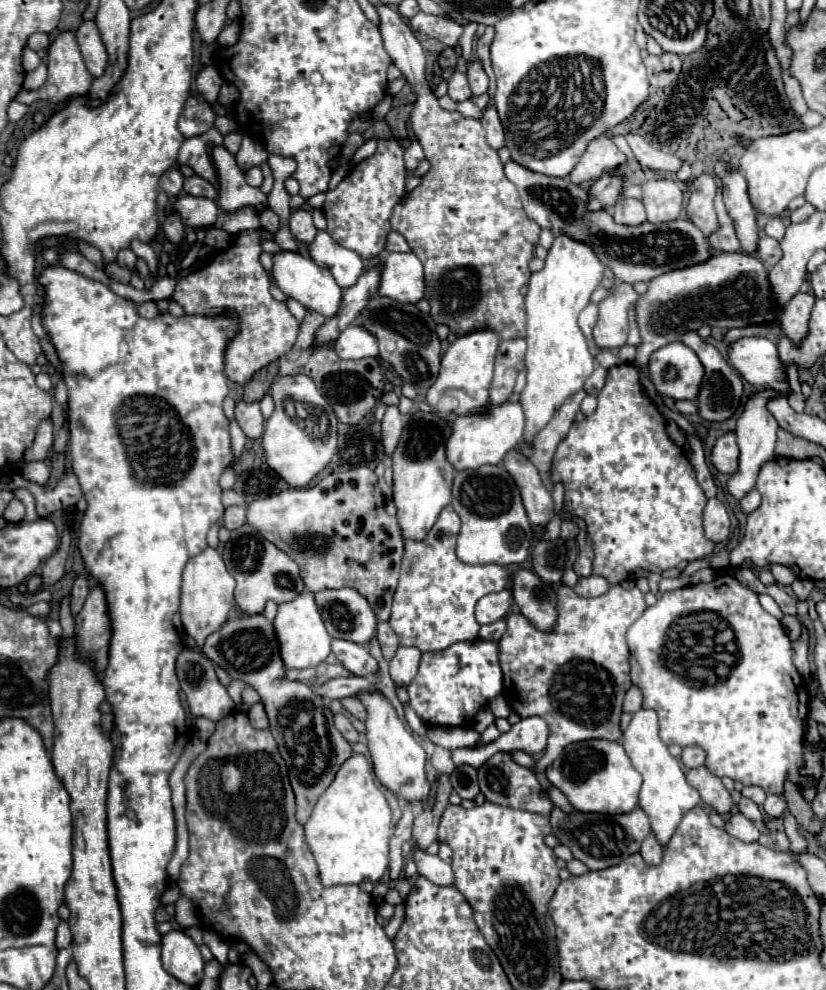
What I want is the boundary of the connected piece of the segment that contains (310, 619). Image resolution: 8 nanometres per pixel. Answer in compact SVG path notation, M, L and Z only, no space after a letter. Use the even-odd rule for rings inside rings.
M302 591L290 603L280 603L276 619L274 619L274 627L278 633L278 641L280 641L280 655L288 669L316 667L318 663L326 661L326 657L332 651L330 649L332 637L328 635L328 631L324 627L324 621L322 621L320 609L316 607L316 599L314 599L312 591Z

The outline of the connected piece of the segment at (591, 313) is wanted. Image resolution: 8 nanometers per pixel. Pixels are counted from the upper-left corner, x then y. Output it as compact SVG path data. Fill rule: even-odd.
M588 303L586 309L580 313L580 329L588 339L592 337L592 327L596 325L596 321L598 321L598 305Z

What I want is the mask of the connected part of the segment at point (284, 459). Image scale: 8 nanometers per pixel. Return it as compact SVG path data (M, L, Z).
M278 375L268 391L274 399L274 413L266 421L262 445L266 463L274 469L288 485L308 485L332 459L336 451L336 415L326 399L320 395L308 375Z

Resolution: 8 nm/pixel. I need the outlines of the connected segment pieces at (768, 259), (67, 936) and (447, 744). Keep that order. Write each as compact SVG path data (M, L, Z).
M760 235L758 239L758 255L760 255L760 261L764 265L776 265L782 257L782 249L780 249L780 243L768 235Z
M62 921L58 925L58 931L56 931L56 947L58 949L68 949L72 945L72 933L68 929L68 923Z
M428 727L426 737L444 749L462 749L462 747L478 747L480 733L470 727Z

